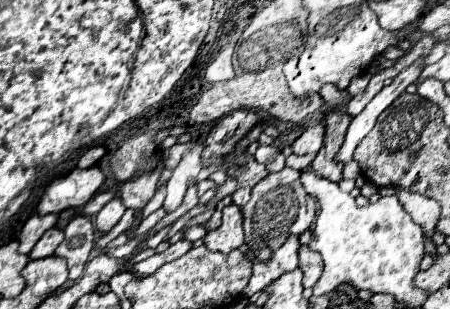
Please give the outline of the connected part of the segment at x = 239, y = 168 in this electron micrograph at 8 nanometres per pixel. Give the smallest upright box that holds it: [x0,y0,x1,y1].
[228,154,266,206]

